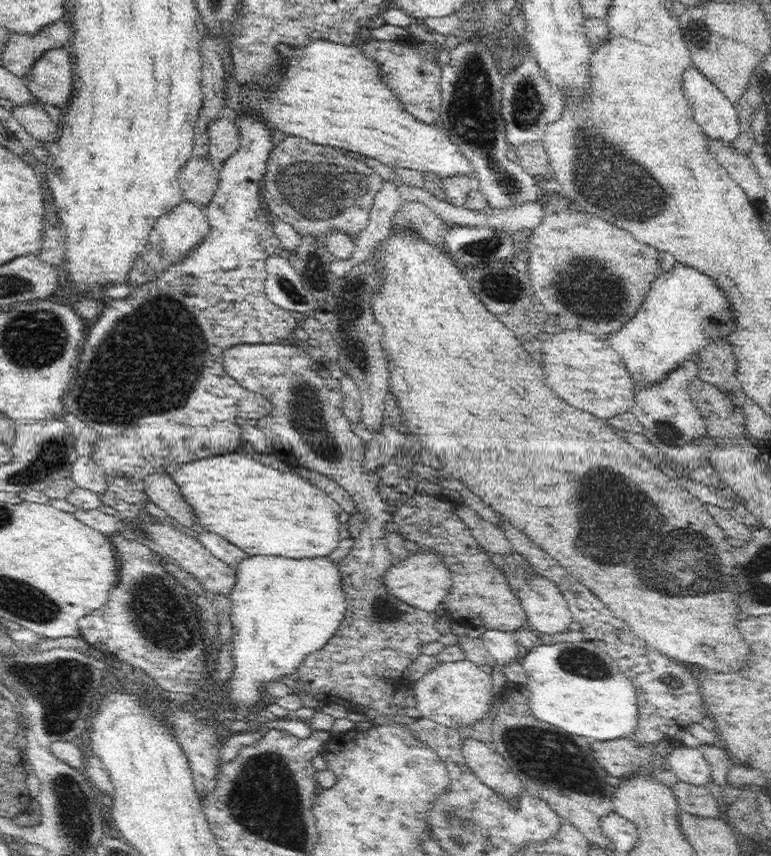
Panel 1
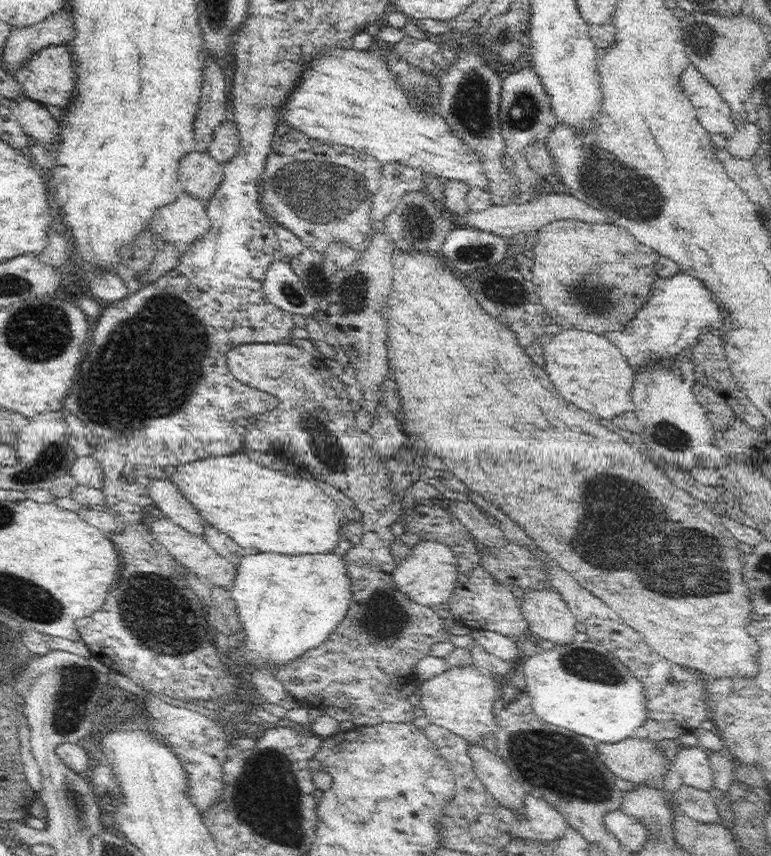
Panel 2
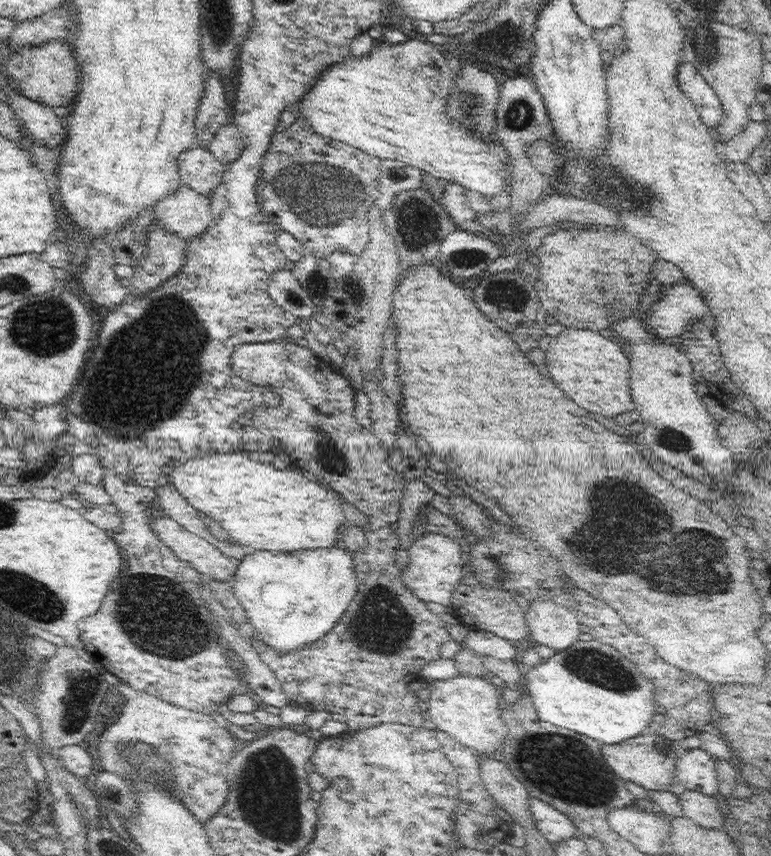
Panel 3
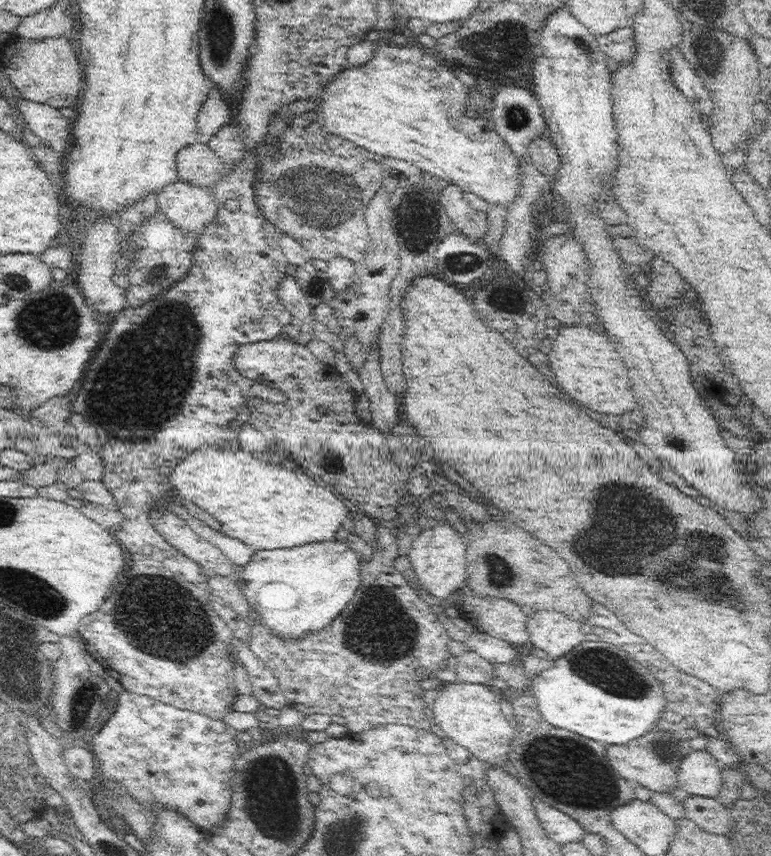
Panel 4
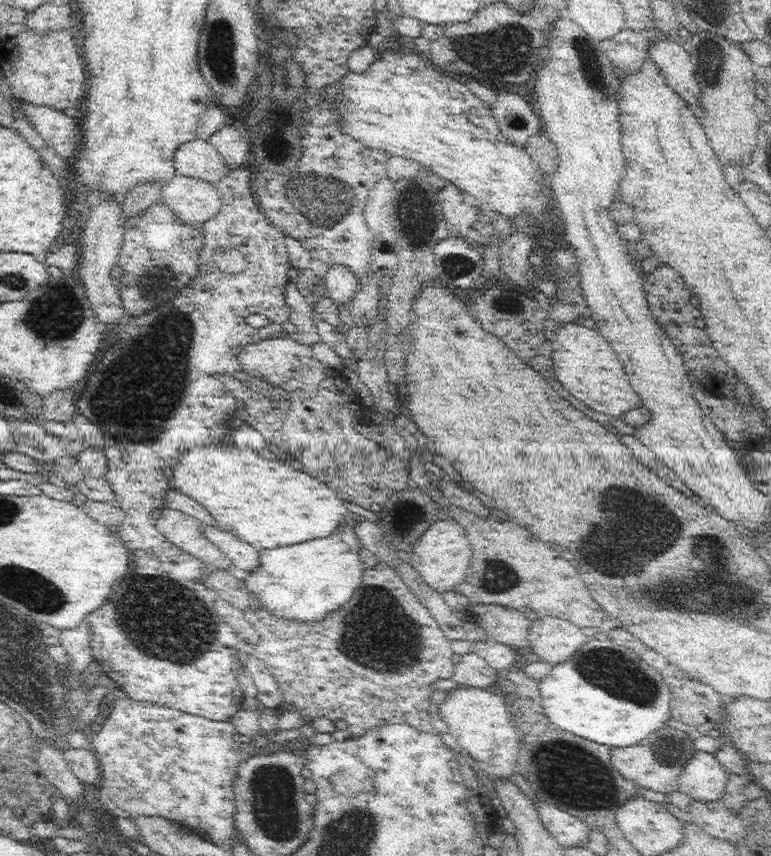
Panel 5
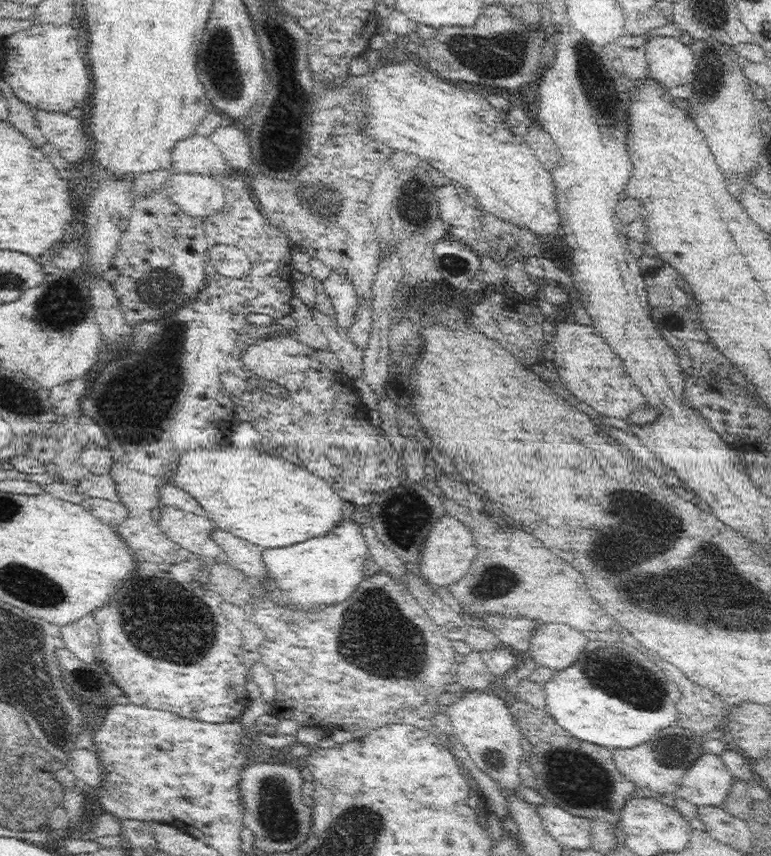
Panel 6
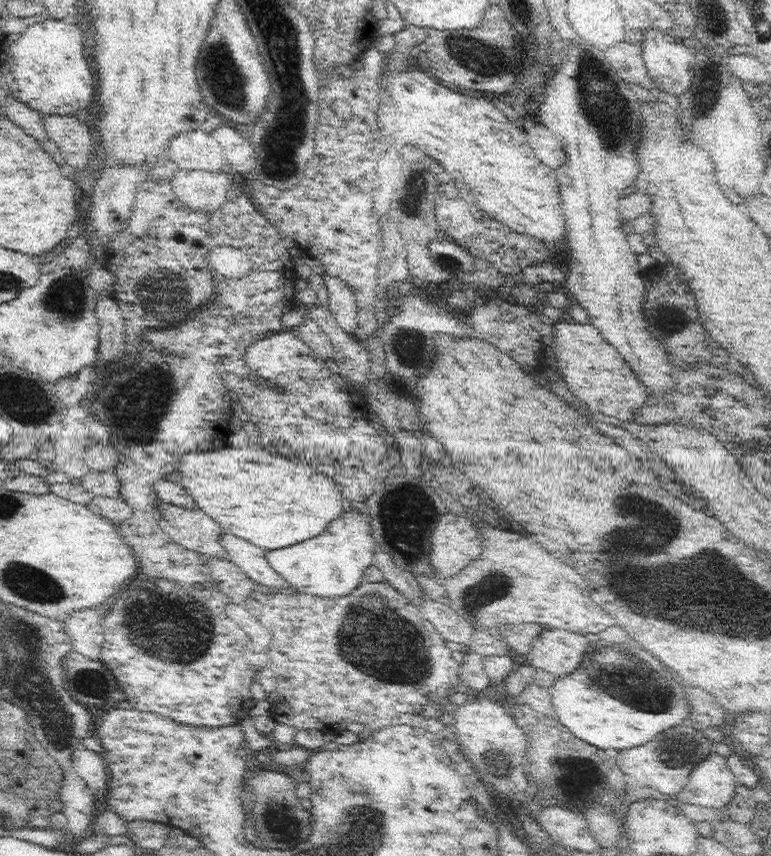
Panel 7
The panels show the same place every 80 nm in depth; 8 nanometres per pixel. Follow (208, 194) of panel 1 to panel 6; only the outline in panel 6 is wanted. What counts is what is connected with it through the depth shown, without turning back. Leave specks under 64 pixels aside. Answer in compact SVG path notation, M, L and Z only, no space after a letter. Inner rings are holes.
M194 133L174 142L171 162L173 171L214 174L227 171L227 161L217 144L200 133Z

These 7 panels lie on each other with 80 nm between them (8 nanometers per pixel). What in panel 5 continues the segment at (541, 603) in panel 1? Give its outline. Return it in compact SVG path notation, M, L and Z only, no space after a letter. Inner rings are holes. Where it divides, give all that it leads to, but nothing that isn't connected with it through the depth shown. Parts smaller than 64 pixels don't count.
M556 618L534 620L529 633L529 650L553 667L572 660L588 640L581 628Z

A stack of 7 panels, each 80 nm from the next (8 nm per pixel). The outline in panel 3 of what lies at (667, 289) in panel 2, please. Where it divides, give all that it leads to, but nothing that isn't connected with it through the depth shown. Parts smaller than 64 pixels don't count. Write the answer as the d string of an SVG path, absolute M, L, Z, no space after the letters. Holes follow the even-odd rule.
M691 283L673 286L663 301L654 304L654 313L644 315L651 328L670 342L678 343L679 333L692 316L709 314L708 307Z

